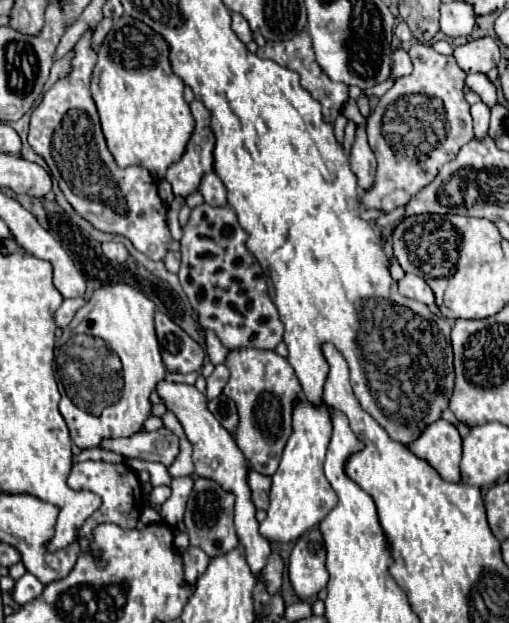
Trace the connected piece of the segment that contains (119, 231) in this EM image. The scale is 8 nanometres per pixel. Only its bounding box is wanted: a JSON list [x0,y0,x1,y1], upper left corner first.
[29,31,179,261]

